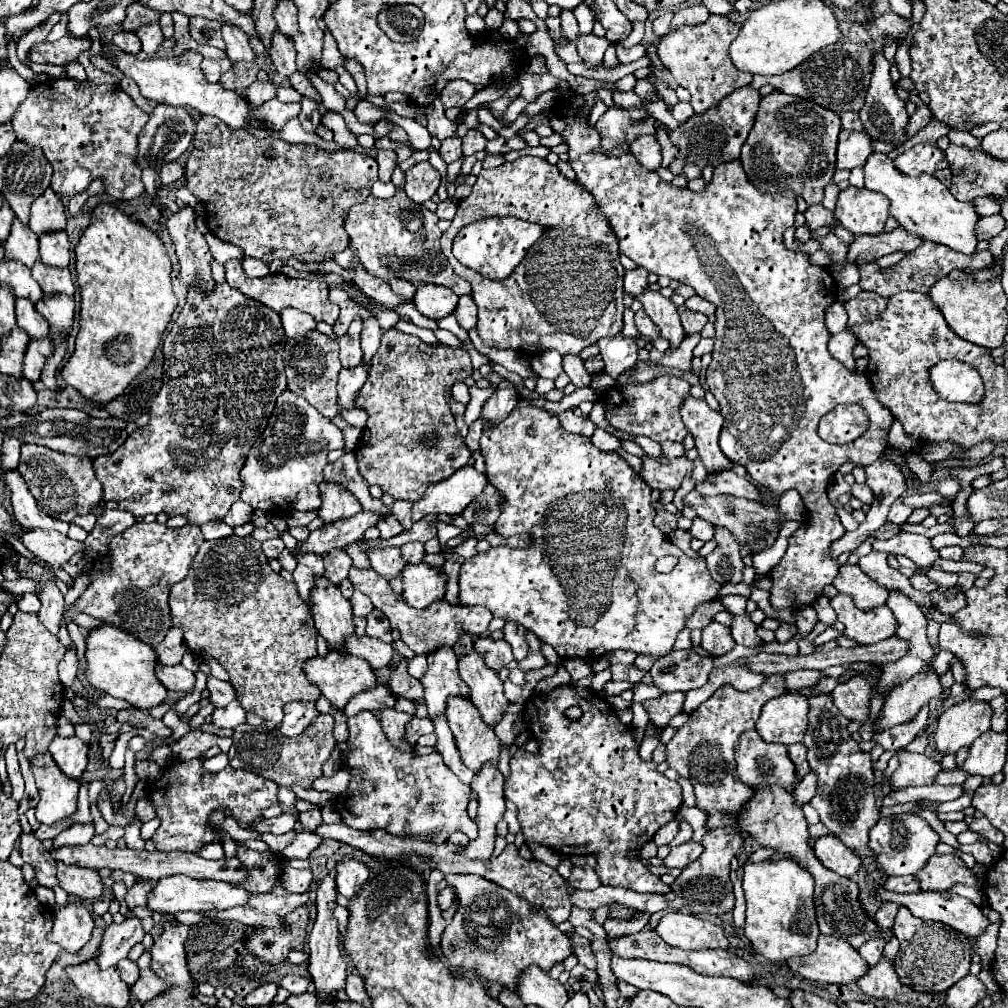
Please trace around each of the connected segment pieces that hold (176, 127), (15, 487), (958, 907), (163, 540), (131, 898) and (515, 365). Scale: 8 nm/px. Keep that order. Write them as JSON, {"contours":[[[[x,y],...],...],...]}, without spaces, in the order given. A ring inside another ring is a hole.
{"contours":[[[[157,105],[149,117],[149,121],[145,123],[145,129],[139,135],[139,143],[137,143],[137,165],[141,169],[145,167],[153,167],[159,169],[161,165],[179,159],[189,147],[191,147],[191,139],[195,133],[195,121],[189,115],[189,111],[181,109],[181,107],[171,107],[171,105]]],[[[7,471],[5,481],[7,481],[7,487],[11,489],[11,505],[13,505],[15,521],[23,529],[27,529],[27,531],[31,531],[31,529],[55,529],[55,531],[67,535],[69,525],[65,521],[57,521],[57,519],[39,511],[33,495],[29,493],[23,477],[17,471]]],[[[883,887],[877,891],[877,897],[881,901],[893,901],[897,905],[907,907],[915,917],[919,919],[931,919],[931,921],[939,921],[939,923],[947,923],[949,927],[953,927],[955,931],[967,935],[969,939],[977,939],[979,935],[985,933],[985,927],[989,925],[989,919],[983,915],[983,911],[973,905],[971,901],[967,901],[965,897],[955,895],[953,891],[945,891],[945,893],[935,893],[935,891],[919,891],[919,893],[911,893],[911,895],[893,895],[891,891],[885,891]]],[[[137,521],[133,527],[129,527],[129,531],[113,537],[109,543],[111,553],[109,569],[95,573],[85,593],[73,606],[64,611],[57,634],[59,641],[66,647],[74,647],[66,630],[66,621],[71,620],[75,613],[85,613],[103,619],[109,625],[125,629],[155,648],[164,640],[171,627],[167,591],[171,589],[173,583],[187,577],[189,565],[197,555],[201,543],[203,533],[197,525],[169,529],[165,525],[145,521]]],[[[145,881],[145,883],[135,883],[133,887],[127,889],[127,907],[133,911],[135,907],[141,907],[141,905],[147,905],[147,897],[153,889],[153,883],[151,881]]],[[[469,329],[469,337],[471,337],[475,349],[477,349],[479,353],[487,355],[493,363],[503,365],[505,369],[509,369],[509,371],[513,371],[513,373],[519,373],[523,379],[538,379],[538,376],[527,367],[527,363],[523,361],[523,357],[521,357],[517,351],[513,351],[513,349],[491,349],[491,347],[483,345],[483,341],[479,339],[479,335],[477,335],[475,329]]]]}

